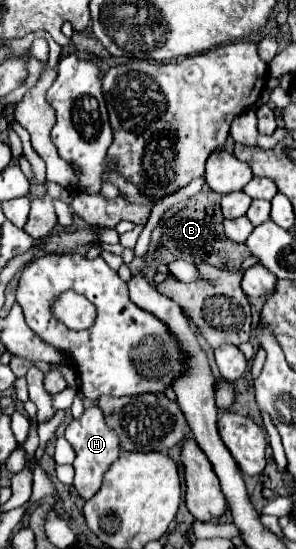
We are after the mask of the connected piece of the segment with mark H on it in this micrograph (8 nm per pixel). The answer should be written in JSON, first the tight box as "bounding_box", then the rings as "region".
{"bounding_box":[64,404,122,500],"region":[[[94,404],[94,406],[88,406],[84,410],[84,414],[76,420],[72,420],[68,426],[66,426],[66,432],[64,432],[64,438],[70,442],[70,446],[74,448],[76,452],[76,460],[74,460],[74,470],[76,470],[76,476],[74,476],[74,488],[78,490],[78,494],[84,498],[84,500],[90,500],[98,490],[100,490],[100,484],[102,484],[102,474],[110,468],[110,464],[120,456],[122,448],[120,448],[120,438],[116,434],[114,428],[110,428],[104,420],[104,414],[102,410]]]}

